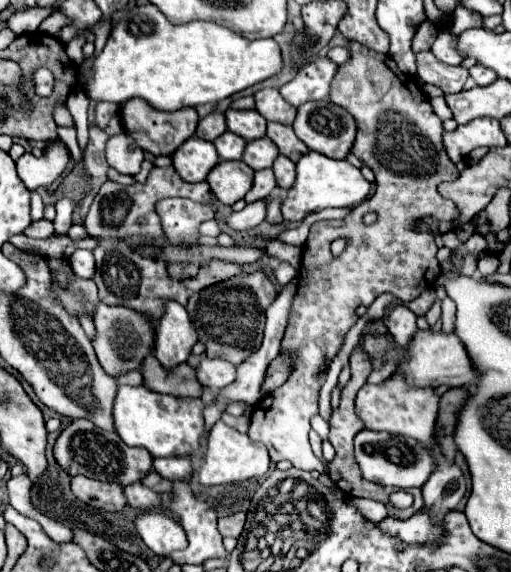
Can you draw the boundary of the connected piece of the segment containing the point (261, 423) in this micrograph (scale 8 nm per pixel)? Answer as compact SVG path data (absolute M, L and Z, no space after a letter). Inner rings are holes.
M354 40L348 44L348 50L350 50L348 62L338 66L334 84L330 84L330 102L342 106L354 116L358 134L352 146L352 154L374 172L376 190L368 200L354 206L342 220L324 220L312 224L310 236L302 250L302 266L300 266L302 288L298 290L298 296L294 298L294 304L290 308L290 326L286 328L286 336L282 340L282 352L294 354L298 362L290 378L254 406L248 430L248 436L252 440L262 442L268 448L272 462L290 460L294 468L308 472L318 470L322 474L326 472L326 464L312 454L308 442L310 418L318 414L318 392L322 388L322 382L316 374L322 362L332 360L340 350L344 334L356 324L354 312L360 304L370 306L376 300L376 296L384 292L392 292L404 302L414 300L416 296L408 294L420 294L422 290L430 288L434 278L438 278L438 274L442 272L440 264L414 264L414 248L436 248L436 242L434 234L414 230L412 224L406 224L406 218L436 219L440 233L453 231L452 222L458 218L456 204L438 194L438 184L456 180L460 176L460 170L446 156L446 148L442 148L442 132L444 132L442 120L434 114L428 96L422 92L422 88L414 82L412 76L404 76L402 72L398 72L398 68L394 66L388 54L378 54ZM336 238L346 240L346 248L340 256L332 256L330 252L330 244Z

